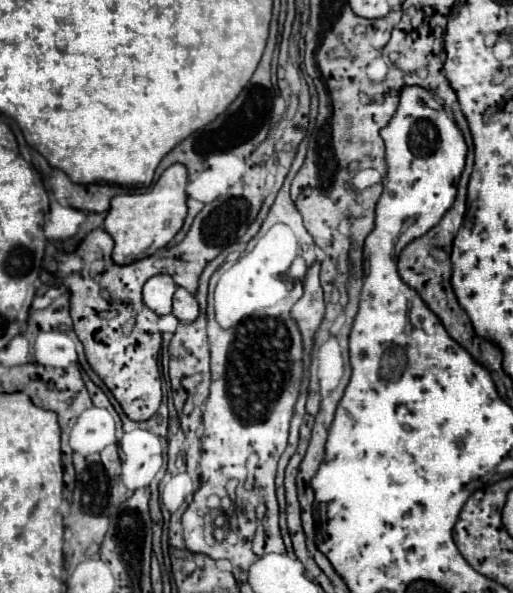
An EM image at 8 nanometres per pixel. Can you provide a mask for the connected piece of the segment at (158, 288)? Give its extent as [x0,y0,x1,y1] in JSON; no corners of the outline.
[142,274,176,314]

